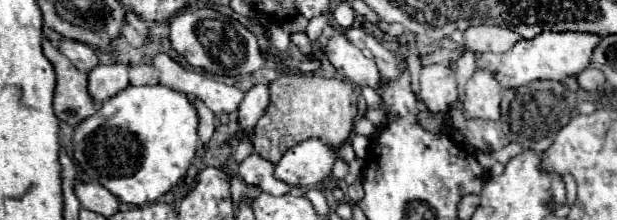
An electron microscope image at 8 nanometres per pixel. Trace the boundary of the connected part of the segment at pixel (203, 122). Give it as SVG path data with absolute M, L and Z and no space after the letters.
M191 99L191 103L195 105L197 109L197 117L199 117L199 141L201 143L207 143L213 135L213 111L205 107L205 103L201 99Z

